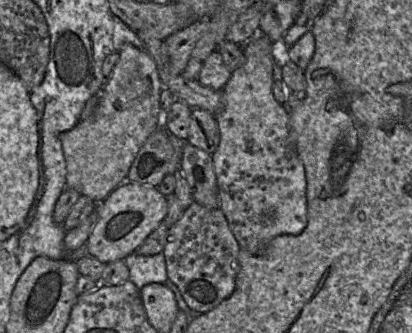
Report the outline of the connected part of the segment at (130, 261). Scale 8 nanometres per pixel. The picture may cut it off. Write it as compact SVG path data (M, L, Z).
M135 252L129 254L125 259L129 269L129 278L140 290L149 283L163 283L168 279L166 272L166 261L164 253L154 255L140 255Z

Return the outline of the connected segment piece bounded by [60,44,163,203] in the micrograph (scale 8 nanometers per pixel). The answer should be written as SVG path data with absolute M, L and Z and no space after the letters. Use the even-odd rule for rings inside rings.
M125 44L119 51L119 60L110 79L103 85L98 104L92 114L86 119L80 119L71 130L60 134L66 160L66 187L76 190L96 203L101 203L117 186L127 180L130 166L141 146L148 136L161 126L159 100L162 87L151 55L143 48Z

